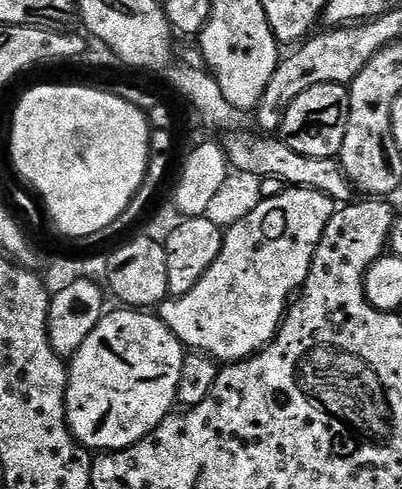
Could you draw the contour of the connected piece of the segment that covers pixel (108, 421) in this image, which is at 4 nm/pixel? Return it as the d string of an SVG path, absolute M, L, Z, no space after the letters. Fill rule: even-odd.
M142 309L117 310L103 314L96 329L92 329L88 336L88 341L80 345L80 349L68 363L66 424L74 438L94 453L123 451L125 447L136 445L175 410L180 369L187 357L182 342L163 325L157 314L147 313Z

